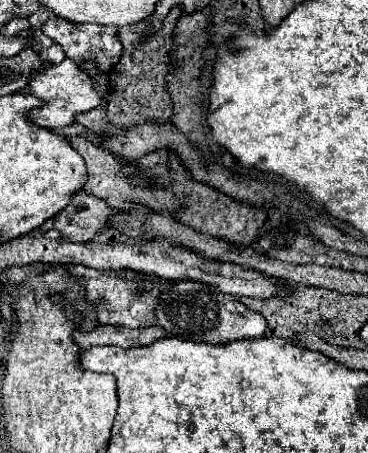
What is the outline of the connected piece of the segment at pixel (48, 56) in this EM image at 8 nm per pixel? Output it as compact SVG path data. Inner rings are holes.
M54 44L54 46L46 48L46 50L42 50L40 56L44 56L44 60L54 60L54 64L60 64L66 58L66 54L64 54L60 44Z

